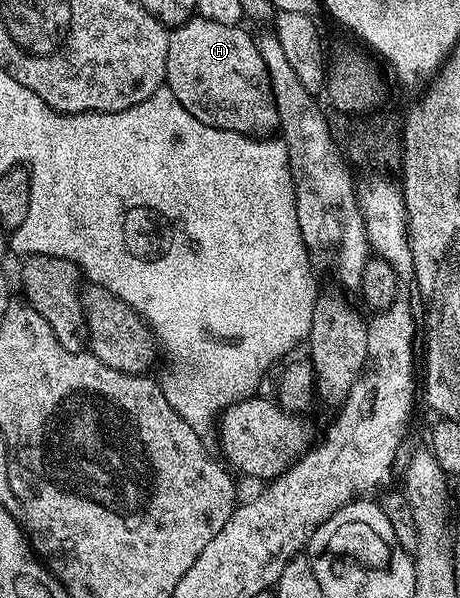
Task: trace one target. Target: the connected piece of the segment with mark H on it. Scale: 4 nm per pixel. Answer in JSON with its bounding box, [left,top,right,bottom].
[166,18,280,138]

